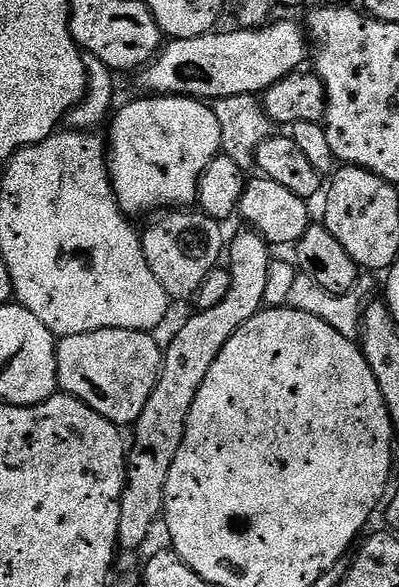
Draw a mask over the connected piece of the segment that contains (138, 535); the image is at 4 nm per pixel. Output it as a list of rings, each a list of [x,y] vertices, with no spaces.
[[[244,230],[231,235],[227,243],[227,270],[231,281],[227,297],[223,297],[219,305],[211,305],[211,309],[193,313],[174,333],[169,347],[167,343],[164,348],[155,389],[151,397],[147,397],[143,413],[139,413],[136,423],[132,424],[133,443],[131,439],[127,451],[125,488],[119,505],[117,541],[122,552],[139,550],[148,541],[149,530],[156,523],[158,526],[165,510],[167,473],[171,473],[175,453],[179,453],[187,425],[187,413],[191,413],[191,405],[195,405],[195,397],[207,378],[207,372],[211,370],[211,365],[215,365],[215,357],[223,353],[223,345],[227,345],[237,330],[265,307],[271,244],[257,231]]]

